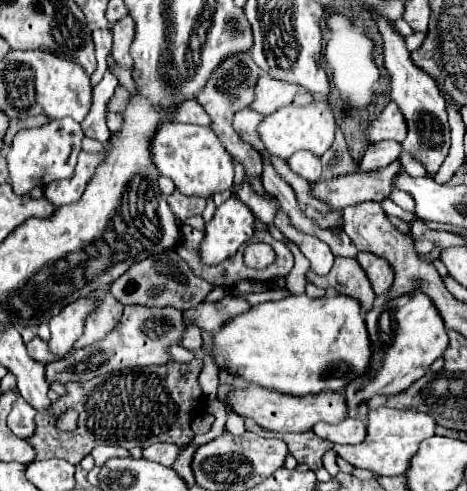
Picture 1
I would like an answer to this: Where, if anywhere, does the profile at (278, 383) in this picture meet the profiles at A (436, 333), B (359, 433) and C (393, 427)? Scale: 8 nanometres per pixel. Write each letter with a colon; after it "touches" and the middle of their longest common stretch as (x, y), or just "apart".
A: touches (370, 353)
B: apart
C: apart

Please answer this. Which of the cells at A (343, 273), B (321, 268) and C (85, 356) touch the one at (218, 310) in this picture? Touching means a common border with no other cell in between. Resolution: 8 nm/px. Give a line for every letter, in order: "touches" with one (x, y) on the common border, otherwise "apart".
A: apart
B: apart
C: touches (182, 318)

